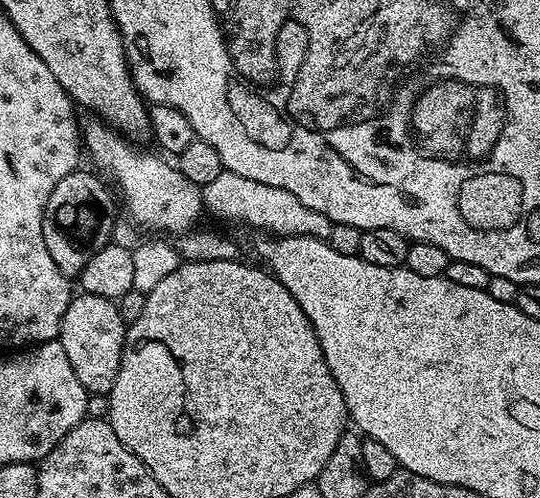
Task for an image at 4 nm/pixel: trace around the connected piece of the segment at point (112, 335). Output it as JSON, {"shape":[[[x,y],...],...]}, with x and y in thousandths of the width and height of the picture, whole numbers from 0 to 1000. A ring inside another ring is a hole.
{"shape":[[[157,588],[131,598],[115,639],[115,667],[106,687],[119,693],[119,711],[126,715],[126,733],[133,733],[133,749],[141,749],[141,765],[148,765],[167,793],[202,793],[207,773],[215,773],[235,655],[222,637],[213,602]]]}

